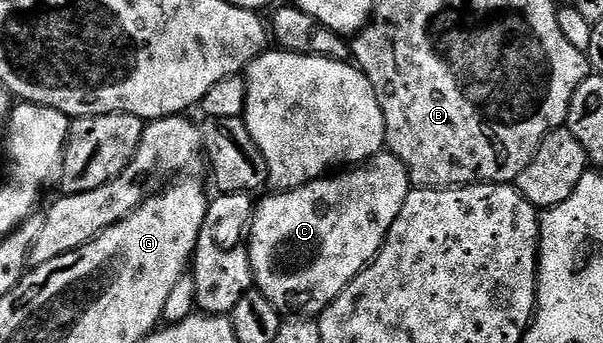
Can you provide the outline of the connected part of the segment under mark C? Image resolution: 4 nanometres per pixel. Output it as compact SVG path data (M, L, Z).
M380 152L367 159L366 162L356 165L354 168L344 169L342 172L332 173L330 176L324 176L316 182L306 182L301 188L296 190L285 190L282 192L268 193L268 198L258 199L255 208L255 217L251 219L249 233L247 236L247 251L251 261L251 277L253 279L254 289L269 300L283 316L318 316L327 309L327 306L348 284L359 275L366 266L371 265L371 261L377 257L379 250L383 247L383 241L387 239L387 234L393 228L405 200L411 195L413 183L405 164L397 160L397 156L390 152Z

